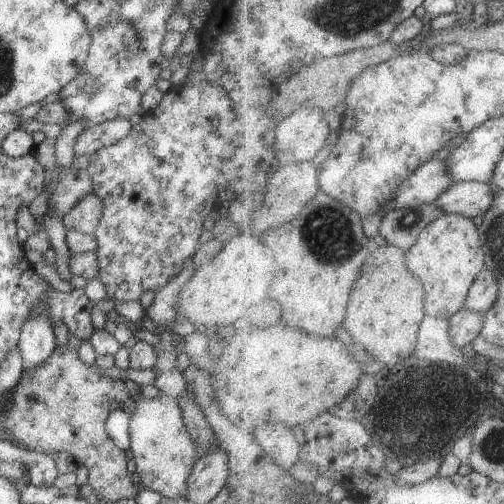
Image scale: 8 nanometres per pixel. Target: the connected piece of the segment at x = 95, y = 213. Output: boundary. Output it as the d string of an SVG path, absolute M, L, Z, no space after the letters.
M94 192L75 204L64 216L63 225L68 231L92 235L102 216L103 202Z

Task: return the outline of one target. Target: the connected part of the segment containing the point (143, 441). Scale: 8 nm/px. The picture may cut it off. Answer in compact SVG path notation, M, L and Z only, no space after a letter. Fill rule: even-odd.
M162 394L158 398L142 397L134 406L129 420L129 449L133 458L131 470L138 474L140 488L156 491L169 499L183 497L187 493L187 478L196 462L197 450L185 427L179 402Z

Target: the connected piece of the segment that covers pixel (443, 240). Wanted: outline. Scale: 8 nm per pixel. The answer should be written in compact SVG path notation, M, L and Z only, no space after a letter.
M445 214L422 232L419 241L407 253L409 267L425 282L427 314L451 319L466 308L470 291L487 266L481 227L470 217Z

